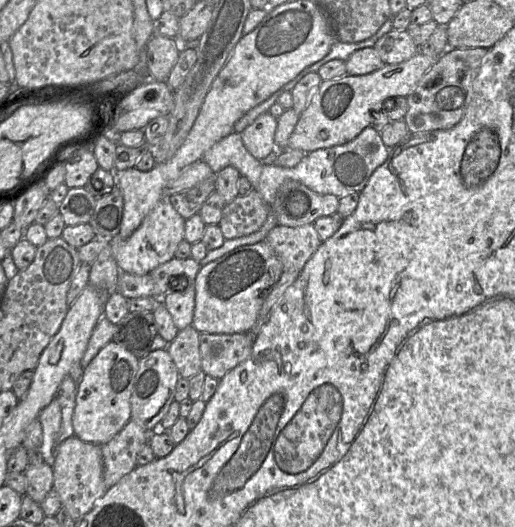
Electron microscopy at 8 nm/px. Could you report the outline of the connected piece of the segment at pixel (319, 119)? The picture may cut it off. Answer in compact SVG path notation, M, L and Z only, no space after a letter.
M418 52L406 61L397 64L385 64L365 75L345 75L331 80L322 80L313 92L307 108L291 134L287 148L300 149L305 153L317 149L342 145L353 140L367 126L372 117L383 111L383 102L387 98L407 97L416 88L422 76L441 56L427 56Z

